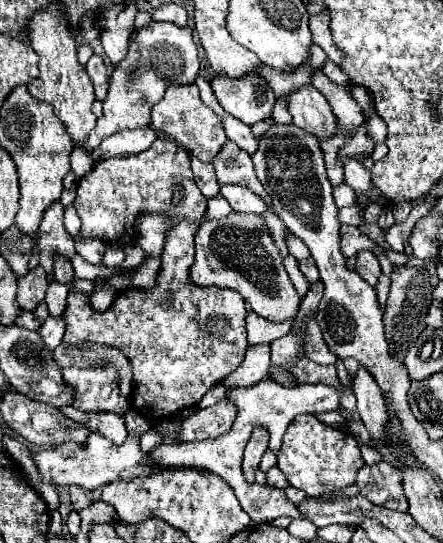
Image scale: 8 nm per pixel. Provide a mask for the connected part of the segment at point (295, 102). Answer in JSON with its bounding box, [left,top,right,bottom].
[287,84,337,140]

